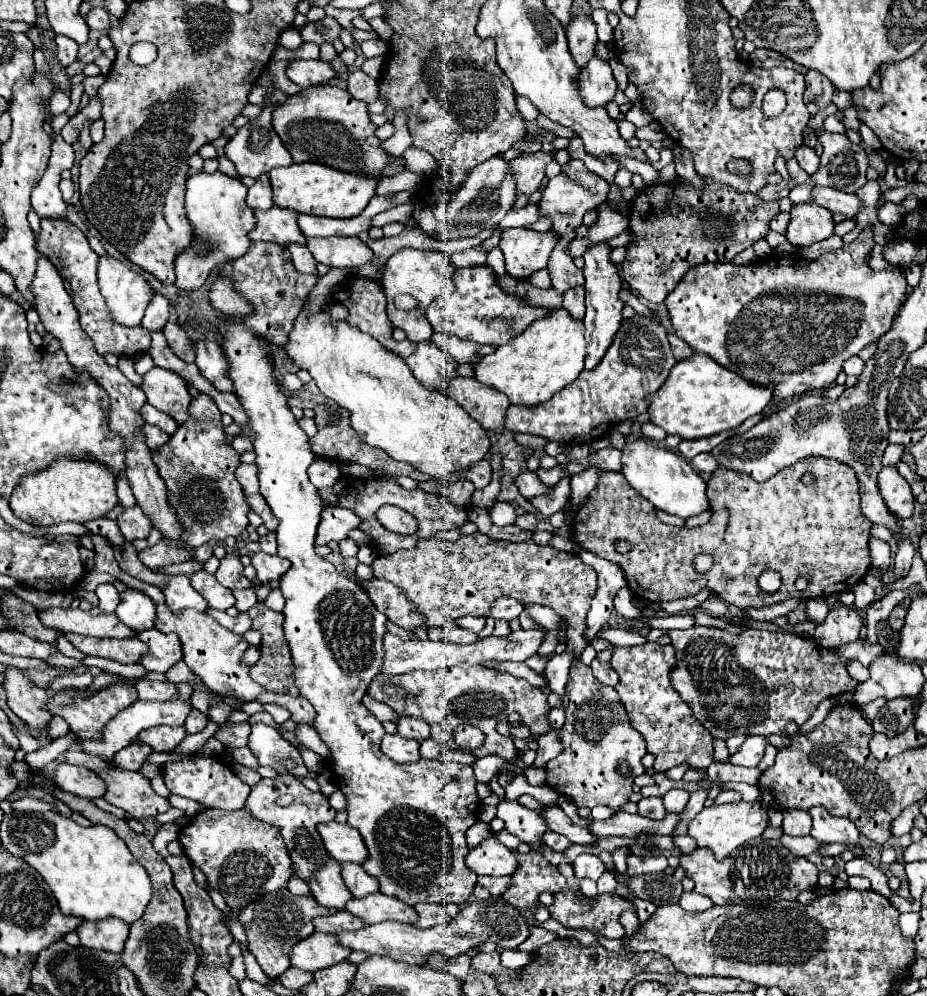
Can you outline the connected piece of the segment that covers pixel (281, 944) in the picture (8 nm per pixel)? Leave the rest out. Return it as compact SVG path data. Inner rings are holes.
M282 889L278 893L266 893L258 901L240 909L238 921L242 923L248 935L248 945L258 965L266 975L276 979L290 967L290 949L314 931L312 917L322 913L330 913L330 909L322 909L322 905L314 901L314 897L310 895L298 897L298 895L292 895L288 889Z

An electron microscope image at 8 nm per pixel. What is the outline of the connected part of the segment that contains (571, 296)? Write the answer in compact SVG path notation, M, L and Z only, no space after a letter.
M584 287L566 291L562 307L564 307L574 319L582 321L582 319L584 319L584 313L586 313L586 307L584 307Z

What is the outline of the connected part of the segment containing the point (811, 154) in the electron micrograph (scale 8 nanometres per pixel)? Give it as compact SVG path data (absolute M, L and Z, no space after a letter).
M808 145L798 147L796 161L798 161L800 167L802 167L806 173L810 173L810 175L814 175L814 173L820 169L820 157L818 157L816 151L814 151L812 147L808 147Z

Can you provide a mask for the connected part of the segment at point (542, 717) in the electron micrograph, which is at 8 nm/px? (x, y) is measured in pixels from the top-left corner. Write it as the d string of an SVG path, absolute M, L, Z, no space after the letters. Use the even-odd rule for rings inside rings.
M462 663L462 665L438 669L438 671L410 671L404 675L394 675L388 681L386 679L380 681L376 675L368 687L368 695L374 697L376 701L386 703L388 707L392 707L398 715L412 715L412 717L424 719L432 729L432 737L446 747L456 745L454 729L460 723L472 723L472 725L480 727L486 735L486 741L480 749L472 751L476 757L498 755L504 759L516 759L514 739L504 737L496 731L496 725L514 711L520 713L522 723L530 729L532 735L538 737L538 735L544 735L550 731L548 713L552 707L548 705L546 695L542 693L540 687L532 687L526 679L512 677L510 673L498 673L498 671L482 667L482 665ZM382 683L396 683L396 685L404 687L410 697L386 697L382 693Z

